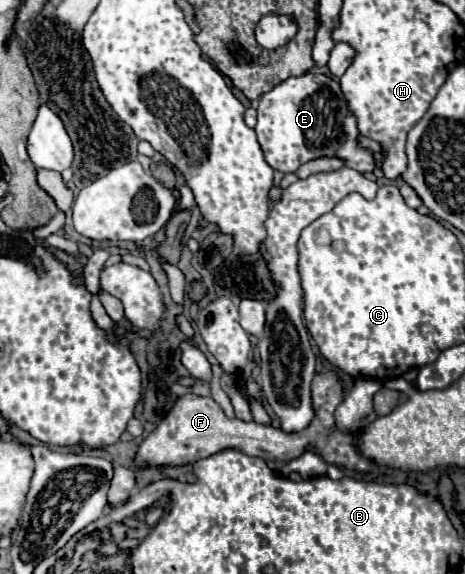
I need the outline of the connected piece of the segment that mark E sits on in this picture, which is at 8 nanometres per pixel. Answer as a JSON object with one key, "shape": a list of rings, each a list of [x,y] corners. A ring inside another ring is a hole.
{"shape":[[[303,73],[275,85],[259,99],[257,141],[271,169],[295,173],[303,163],[321,157],[339,157],[347,167],[359,173],[373,173],[373,151],[359,145],[357,117],[347,105],[337,79],[323,73]]]}

